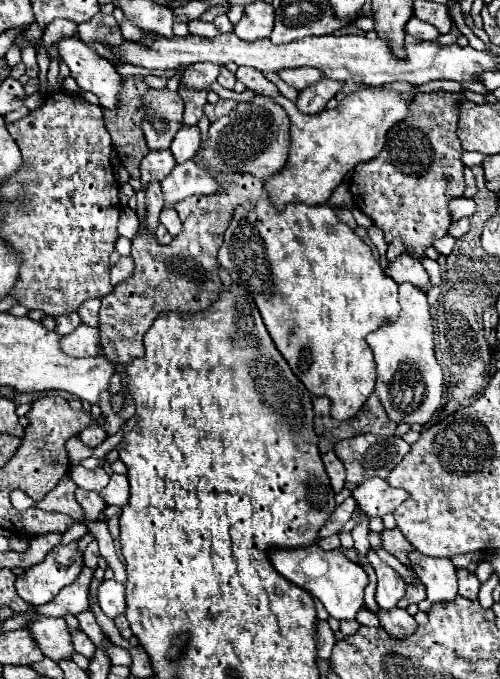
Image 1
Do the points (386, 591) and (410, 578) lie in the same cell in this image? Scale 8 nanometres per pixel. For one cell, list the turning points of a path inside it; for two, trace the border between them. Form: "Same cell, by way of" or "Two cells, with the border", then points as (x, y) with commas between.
Two cells, with the border (371, 549), (388, 566), (396, 570), (406, 584)

